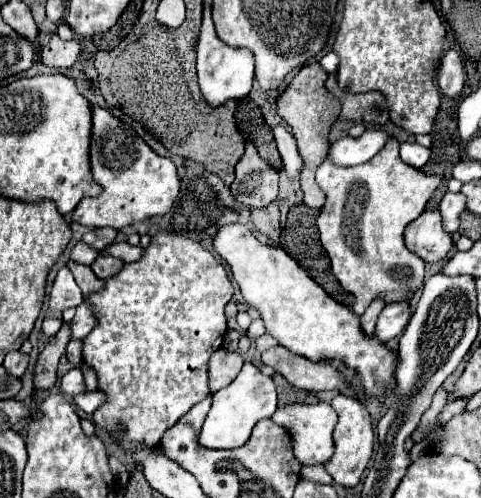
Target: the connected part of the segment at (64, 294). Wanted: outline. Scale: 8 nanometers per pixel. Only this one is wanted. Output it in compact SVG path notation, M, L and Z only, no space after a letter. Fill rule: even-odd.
M62 267L52 283L48 311L58 313L58 311L64 311L68 307L78 307L78 303L82 303L82 299L84 299L84 295L80 293L78 285L74 285L72 271L68 267Z

